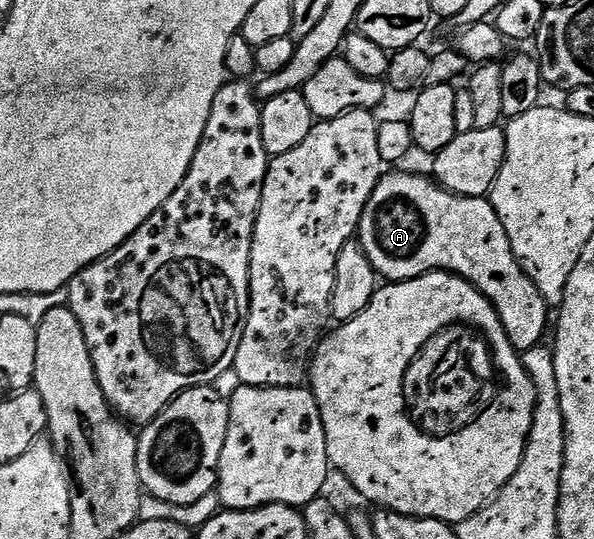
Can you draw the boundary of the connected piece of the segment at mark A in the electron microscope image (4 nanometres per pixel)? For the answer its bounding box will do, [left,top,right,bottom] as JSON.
[357,171,549,353]

